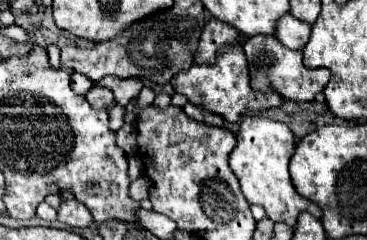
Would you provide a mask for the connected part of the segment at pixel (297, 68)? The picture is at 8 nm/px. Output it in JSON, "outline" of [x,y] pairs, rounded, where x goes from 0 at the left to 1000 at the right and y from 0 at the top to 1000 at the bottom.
{"outline":[[[695,146],[673,154],[662,179],[673,271],[678,271],[678,313],[684,313],[684,363],[700,379],[728,379],[749,371],[766,404],[793,413],[793,421],[853,421],[864,388],[886,371],[896,346],[902,296],[891,283],[842,288],[820,254],[820,213],[782,204],[766,188],[744,146]]]}

